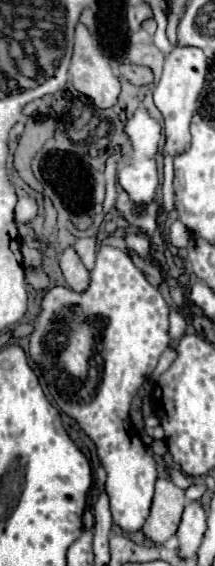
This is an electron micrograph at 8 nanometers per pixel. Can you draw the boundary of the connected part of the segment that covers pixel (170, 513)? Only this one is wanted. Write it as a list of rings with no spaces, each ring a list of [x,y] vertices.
[[[159,478],[155,484],[151,512],[143,526],[145,536],[157,544],[167,542],[177,532],[185,502],[187,498],[181,488],[177,488],[169,478]]]

